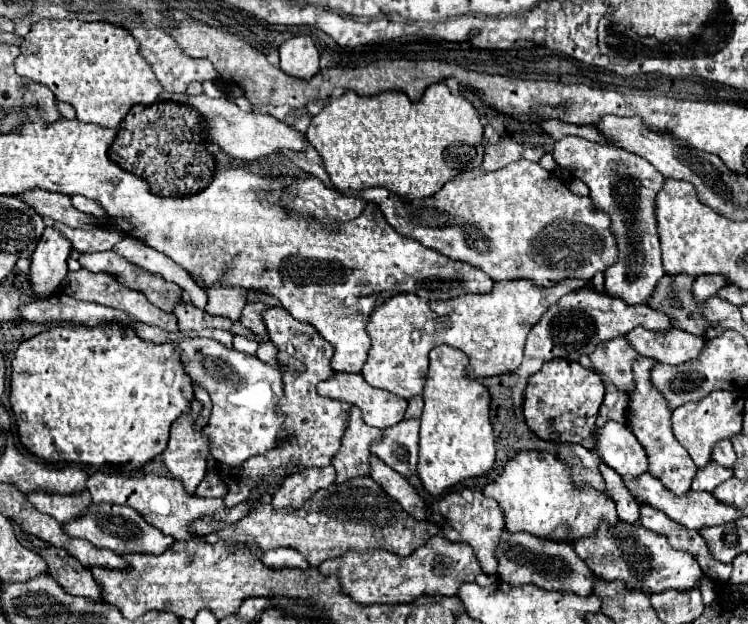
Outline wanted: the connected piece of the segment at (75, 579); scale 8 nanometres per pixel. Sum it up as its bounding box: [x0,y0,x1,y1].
[21,536,103,602]

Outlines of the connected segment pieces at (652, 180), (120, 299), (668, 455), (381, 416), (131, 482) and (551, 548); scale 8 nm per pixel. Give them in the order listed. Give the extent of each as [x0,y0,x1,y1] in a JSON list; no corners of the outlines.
[[553,136,665,304],[59,268,177,332],[625,356,697,496],[317,372,407,430],[87,472,225,540],[499,530,595,596]]

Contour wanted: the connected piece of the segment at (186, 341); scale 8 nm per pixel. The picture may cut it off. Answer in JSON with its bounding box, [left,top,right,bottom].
[177,338,285,468]

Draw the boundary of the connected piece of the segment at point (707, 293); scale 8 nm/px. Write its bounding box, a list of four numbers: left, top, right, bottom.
[691,276,725,302]

